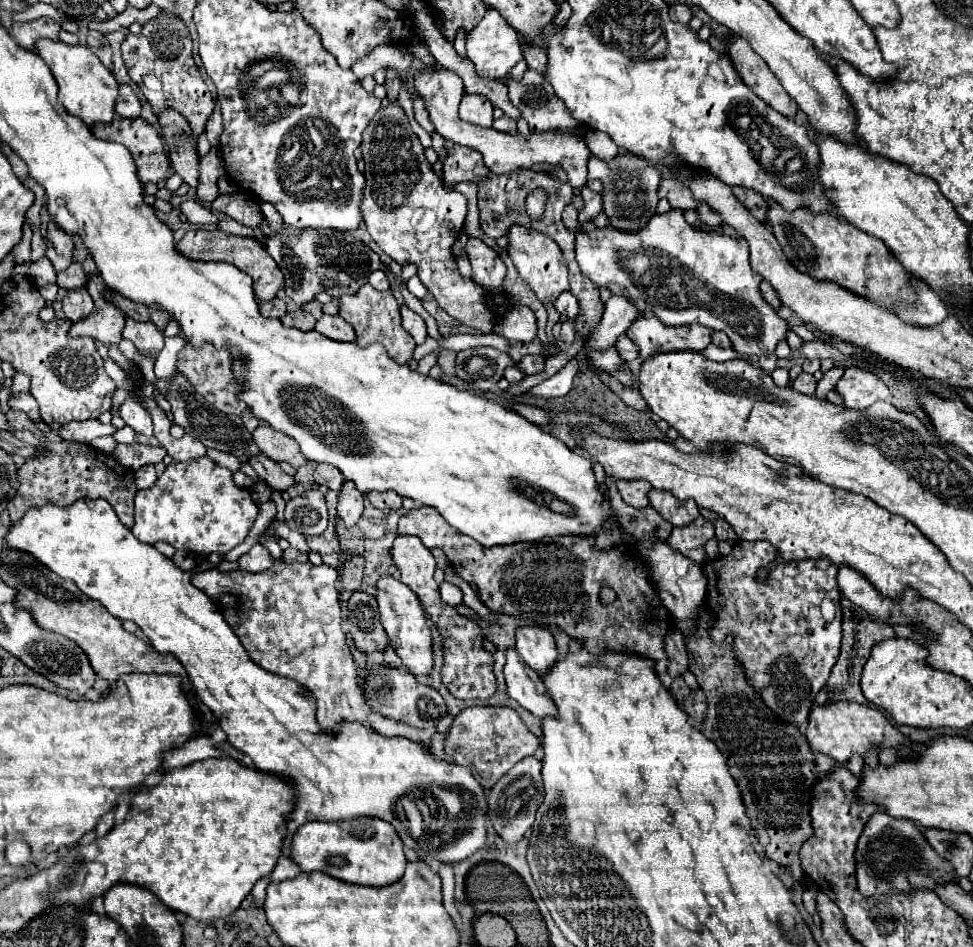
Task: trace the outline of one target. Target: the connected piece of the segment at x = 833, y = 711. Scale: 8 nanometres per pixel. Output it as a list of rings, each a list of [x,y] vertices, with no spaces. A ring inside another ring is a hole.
[[[847,700],[827,702],[823,706],[813,704],[805,736],[807,736],[809,746],[811,746],[813,752],[821,752],[821,754],[833,756],[837,762],[847,762],[853,752],[865,754],[867,750],[881,748],[881,746],[885,746],[885,748],[895,746],[899,756],[911,754],[909,748],[899,748],[901,744],[905,744],[909,740],[899,730],[895,730],[895,726],[877,708],[867,708],[863,704],[847,702]]]

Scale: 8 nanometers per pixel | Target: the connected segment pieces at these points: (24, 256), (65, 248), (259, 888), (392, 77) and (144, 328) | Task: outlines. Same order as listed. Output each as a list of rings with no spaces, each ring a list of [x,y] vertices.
[[[25,222],[23,226],[23,238],[21,242],[11,250],[13,258],[15,258],[15,264],[25,264],[29,262],[29,256],[31,256],[31,226]]]
[[[51,222],[47,232],[47,258],[53,262],[57,272],[65,270],[71,264],[71,254],[73,254],[71,234],[59,230],[59,226]]]
[[[261,878],[261,880],[257,882],[257,886],[251,890],[253,904],[255,904],[257,908],[263,906],[263,900],[265,900],[265,888],[267,888],[267,886],[269,886],[269,878]]]
[[[387,68],[387,72],[385,72],[385,90],[387,90],[387,98],[389,98],[391,104],[397,102],[401,86],[403,86],[401,74],[395,68]]]
[[[127,318],[123,338],[131,340],[139,352],[149,356],[157,356],[163,348],[163,334],[153,322],[135,322],[133,318]]]

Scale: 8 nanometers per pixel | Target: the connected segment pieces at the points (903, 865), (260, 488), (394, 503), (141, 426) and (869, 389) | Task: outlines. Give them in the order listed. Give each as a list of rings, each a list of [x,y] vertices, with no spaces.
[[[877,810],[869,822],[865,824],[865,830],[857,842],[857,886],[863,894],[875,896],[885,894],[889,890],[895,892],[907,892],[911,888],[933,888],[935,882],[957,882],[955,872],[947,862],[931,850],[927,840],[923,838],[921,830],[915,828],[911,820],[905,818],[891,818],[885,812]]]
[[[258,481],[250,488],[251,496],[253,501],[256,501],[257,505],[261,505],[269,500],[271,500],[271,491],[268,484],[264,481]]]
[[[387,490],[387,492],[369,492],[367,498],[375,508],[379,508],[383,512],[389,512],[393,508],[401,508],[401,496],[391,492],[391,490]]]
[[[127,398],[121,408],[119,408],[121,418],[125,420],[127,426],[131,426],[137,434],[145,434],[145,436],[153,436],[153,424],[151,424],[151,414],[137,404],[135,400]]]
[[[857,366],[845,370],[835,390],[841,394],[845,408],[855,408],[855,410],[865,410],[877,400],[887,400],[891,396],[889,388],[883,384],[881,378]]]

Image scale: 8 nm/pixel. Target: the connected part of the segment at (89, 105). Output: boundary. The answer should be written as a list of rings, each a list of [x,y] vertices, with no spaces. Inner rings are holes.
[[[43,40],[35,46],[37,54],[51,68],[57,84],[59,84],[59,102],[67,108],[69,114],[81,118],[89,126],[97,122],[113,122],[115,118],[115,102],[119,96],[119,84],[115,76],[101,64],[101,60],[85,46],[69,46],[65,42]]]

